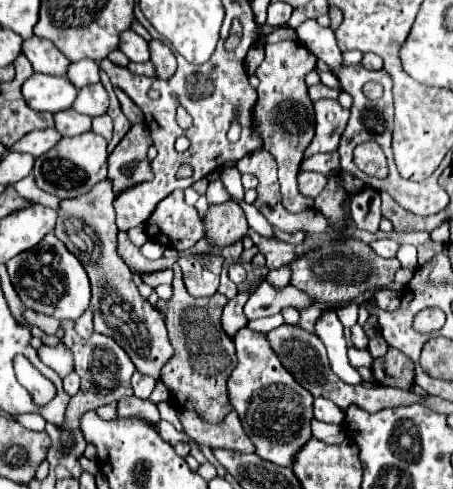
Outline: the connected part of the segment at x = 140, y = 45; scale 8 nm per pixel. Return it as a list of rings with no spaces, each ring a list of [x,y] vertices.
[[[131,29],[121,33],[119,51],[123,51],[123,53],[129,57],[129,61],[135,61],[135,63],[145,63],[145,61],[149,61],[147,41],[145,41],[143,37],[139,37],[137,33],[133,33]]]

